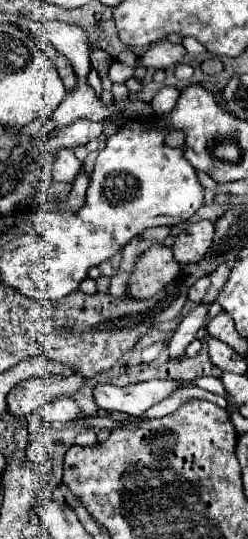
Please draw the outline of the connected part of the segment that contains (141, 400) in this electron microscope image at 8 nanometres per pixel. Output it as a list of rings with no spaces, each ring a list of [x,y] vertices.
[[[150,380],[118,388],[112,384],[98,384],[94,388],[96,404],[110,412],[124,412],[128,416],[142,416],[148,408],[162,402],[170,394],[178,392],[182,384],[178,380]]]

